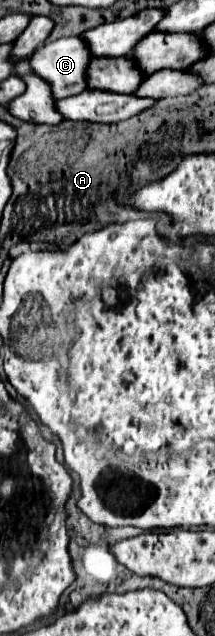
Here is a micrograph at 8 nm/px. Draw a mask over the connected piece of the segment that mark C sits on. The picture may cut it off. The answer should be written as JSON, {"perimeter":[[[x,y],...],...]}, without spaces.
{"perimeter":[[[66,37],[66,39],[54,41],[54,43],[46,43],[28,57],[32,71],[40,79],[50,83],[54,99],[72,97],[86,89],[86,65],[90,63],[90,59],[92,59],[92,55],[88,51],[88,45],[80,37]]]}

